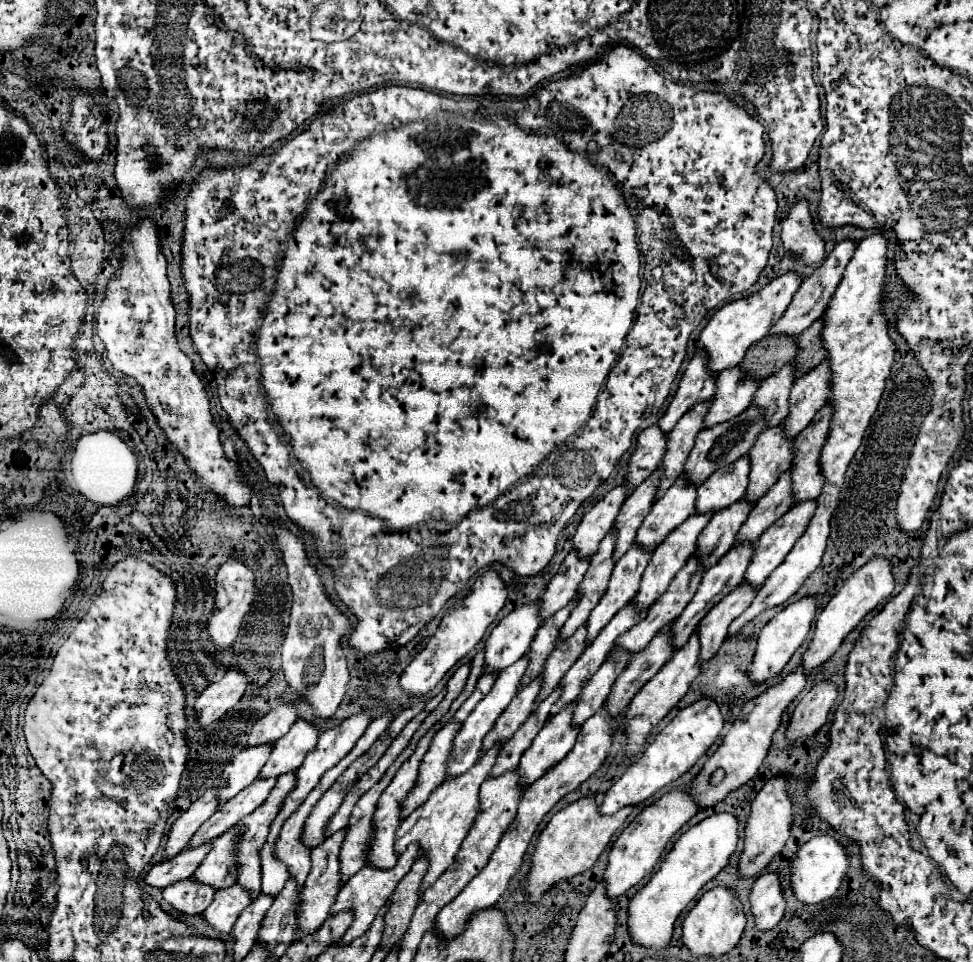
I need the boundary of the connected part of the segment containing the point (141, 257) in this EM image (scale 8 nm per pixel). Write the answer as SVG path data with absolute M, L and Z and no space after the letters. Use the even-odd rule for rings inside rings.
M140 222L128 234L124 262L106 288L106 300L98 314L98 336L116 370L134 376L144 388L146 402L158 418L168 440L184 454L204 490L224 498L226 506L248 506L250 492L240 484L226 460L220 432L210 412L210 398L196 376L192 362L180 352L174 336L174 306L166 278L166 260L152 222Z

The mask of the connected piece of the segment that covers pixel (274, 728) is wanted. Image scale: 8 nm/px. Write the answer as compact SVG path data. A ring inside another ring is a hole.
M284 702L254 722L248 744L274 744L298 720L298 702Z

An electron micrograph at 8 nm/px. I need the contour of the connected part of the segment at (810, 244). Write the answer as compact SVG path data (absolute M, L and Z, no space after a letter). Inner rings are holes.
M800 200L788 212L782 224L782 246L788 254L802 258L804 264L814 264L824 258L824 240L814 228L814 218L810 214L808 200Z

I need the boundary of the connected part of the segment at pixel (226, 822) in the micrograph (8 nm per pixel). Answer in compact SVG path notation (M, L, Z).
M256 778L248 788L236 794L232 800L226 800L224 804L220 804L220 808L208 818L208 822L198 828L196 836L192 836L190 846L200 846L208 840L218 838L234 824L238 824L242 818L252 814L260 804L264 804L274 784L276 784L276 778L264 778L264 780Z

